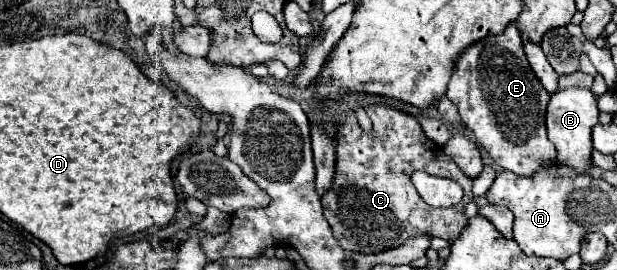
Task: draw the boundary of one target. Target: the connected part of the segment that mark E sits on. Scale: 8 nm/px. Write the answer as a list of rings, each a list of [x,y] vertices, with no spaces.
[[[510,24],[500,36],[488,36],[476,42],[460,56],[454,76],[450,78],[446,96],[456,104],[464,124],[474,132],[476,140],[488,150],[490,158],[502,170],[514,172],[518,176],[534,176],[544,166],[550,166],[556,162],[556,148],[554,144],[550,144],[546,136],[546,126],[544,126],[544,114],[546,114],[546,104],[550,100],[550,94],[538,84],[538,78],[534,76],[526,60],[522,38],[516,24]]]

